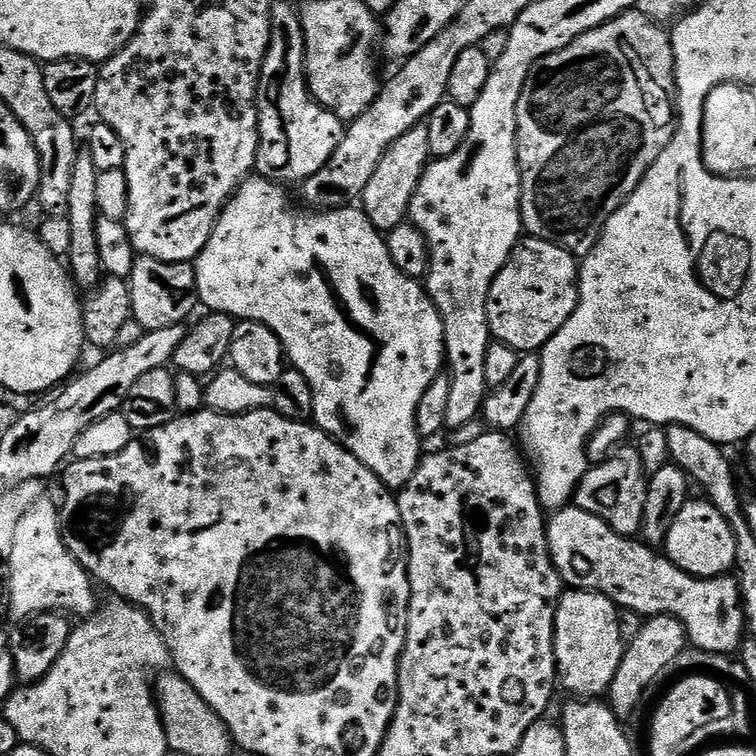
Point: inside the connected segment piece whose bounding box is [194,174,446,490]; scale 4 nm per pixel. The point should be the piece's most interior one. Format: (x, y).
(369, 339)

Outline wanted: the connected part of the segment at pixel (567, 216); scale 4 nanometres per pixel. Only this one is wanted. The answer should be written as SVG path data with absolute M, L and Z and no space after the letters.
M639 10L624 12L602 26L574 38L570 46L558 50L554 54L542 57L535 68L528 73L526 86L522 86L522 98L518 98L518 162L520 163L520 185L522 198L520 199L520 219L522 228L529 237L546 242L554 242L571 252L577 258L583 258L594 250L610 214L618 210L628 201L630 194L642 182L646 170L654 166L658 154L666 150L676 133L676 63L672 53L672 42L669 33L649 16L643 16Z

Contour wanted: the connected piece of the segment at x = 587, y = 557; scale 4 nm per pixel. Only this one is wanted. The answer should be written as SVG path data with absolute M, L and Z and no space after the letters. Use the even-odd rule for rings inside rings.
M575 506L551 513L548 525L548 549L561 580L569 589L585 588L587 592L601 592L610 597L621 610L634 610L639 616L673 616L686 626L686 634L693 649L702 652L732 654L741 647L746 636L746 613L739 583L731 575L700 580L686 574L655 547L636 538L619 536L609 524L594 514Z

